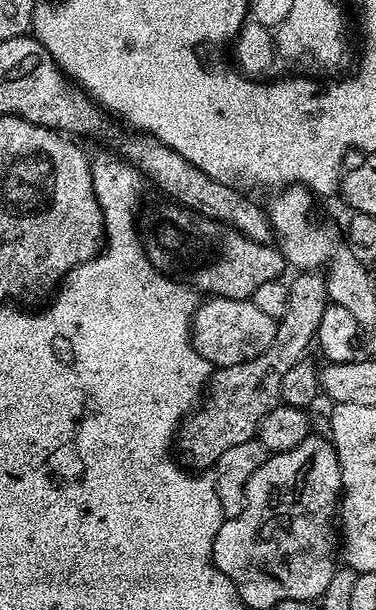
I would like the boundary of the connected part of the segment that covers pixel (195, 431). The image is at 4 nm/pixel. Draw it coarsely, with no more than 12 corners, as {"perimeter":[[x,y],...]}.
{"perimeter":[[302,271],[259,357],[210,374],[176,450],[212,468],[256,436],[330,302]]}

